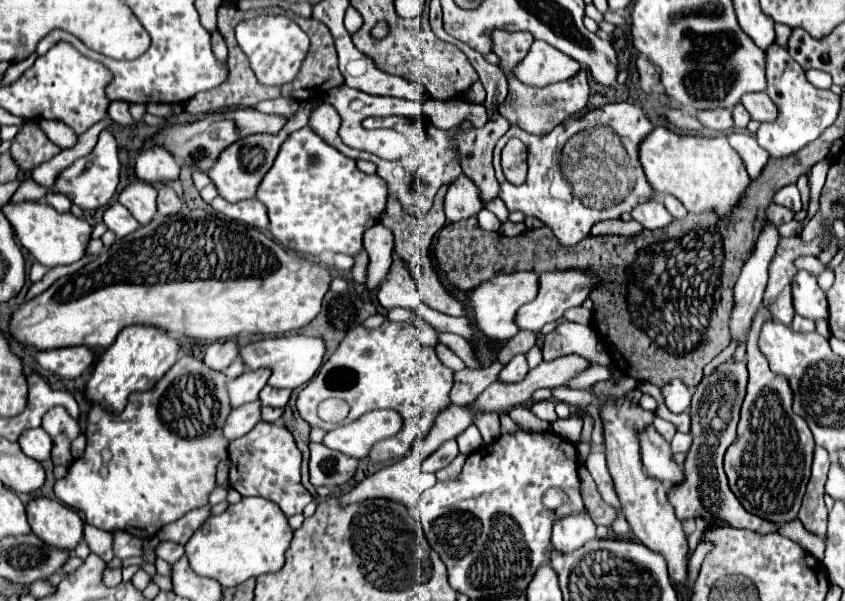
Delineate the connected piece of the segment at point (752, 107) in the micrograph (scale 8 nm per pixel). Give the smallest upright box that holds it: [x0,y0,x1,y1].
[741,93,777,123]

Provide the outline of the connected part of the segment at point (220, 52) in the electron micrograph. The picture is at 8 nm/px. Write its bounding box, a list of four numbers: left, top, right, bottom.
[211,31,227,59]

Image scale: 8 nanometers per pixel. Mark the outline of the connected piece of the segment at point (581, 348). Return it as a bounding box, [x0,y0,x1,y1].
[543,321,611,365]

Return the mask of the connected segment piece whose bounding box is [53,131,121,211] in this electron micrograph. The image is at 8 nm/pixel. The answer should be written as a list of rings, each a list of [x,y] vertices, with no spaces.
[[[101,131],[99,141],[97,141],[95,149],[91,151],[91,155],[87,155],[83,159],[77,159],[71,167],[67,167],[59,175],[53,191],[65,193],[83,211],[93,211],[93,209],[105,207],[113,199],[113,195],[117,193],[119,179],[121,179],[121,161],[119,161],[117,141],[109,131]]]

